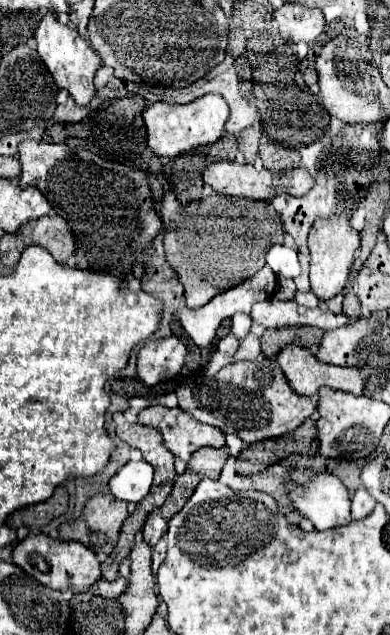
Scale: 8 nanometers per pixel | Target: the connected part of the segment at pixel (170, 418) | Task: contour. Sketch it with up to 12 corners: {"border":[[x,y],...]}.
{"border":[[150,406],[138,422],[158,428],[188,462],[198,448],[224,446],[220,428],[180,408]]}

